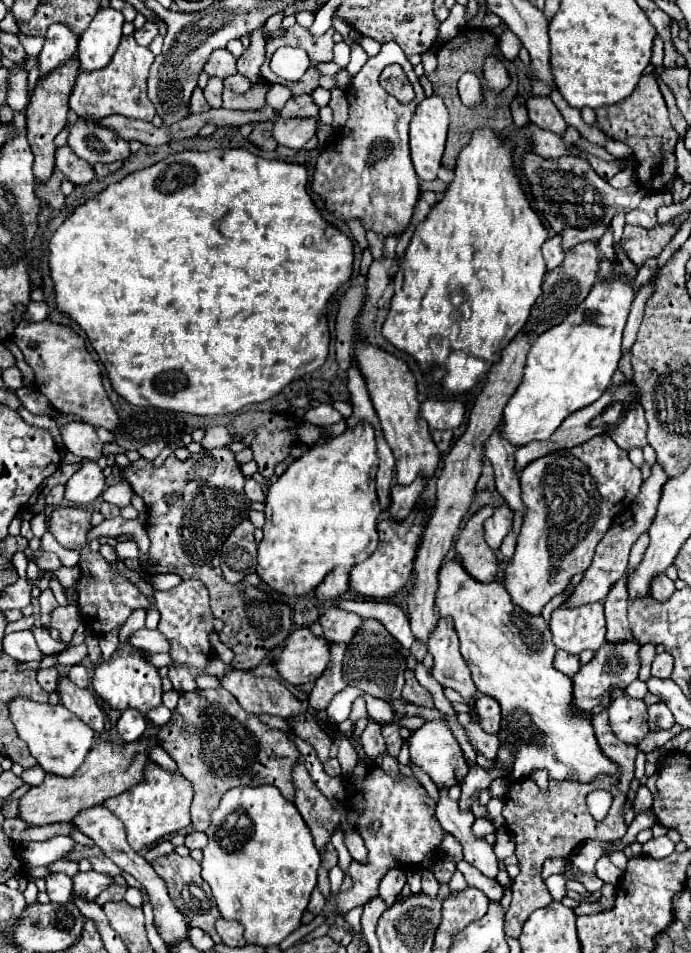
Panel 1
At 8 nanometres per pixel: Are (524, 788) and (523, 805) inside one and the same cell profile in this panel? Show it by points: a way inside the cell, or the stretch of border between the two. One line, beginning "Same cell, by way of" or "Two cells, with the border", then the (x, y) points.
Same cell, by way of (523, 797)

